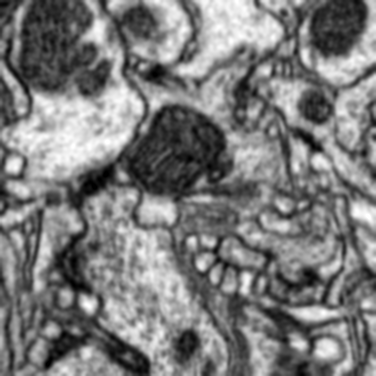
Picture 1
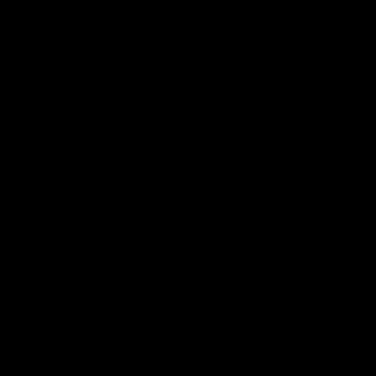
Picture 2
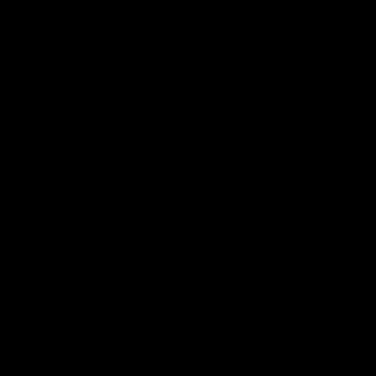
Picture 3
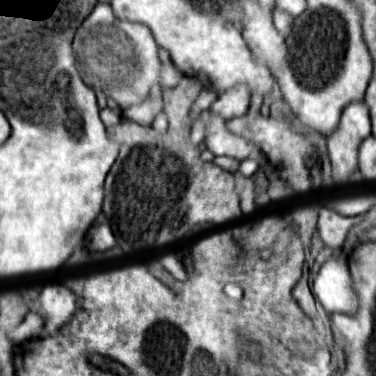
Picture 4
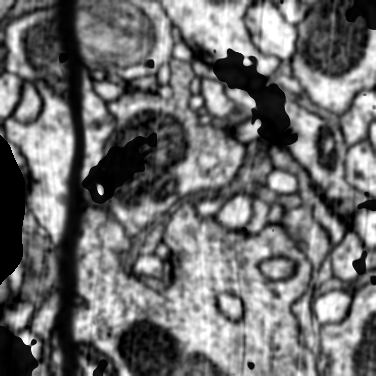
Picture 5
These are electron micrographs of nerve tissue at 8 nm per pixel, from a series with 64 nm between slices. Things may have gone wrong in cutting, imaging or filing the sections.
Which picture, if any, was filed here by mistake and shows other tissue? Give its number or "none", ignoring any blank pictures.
none

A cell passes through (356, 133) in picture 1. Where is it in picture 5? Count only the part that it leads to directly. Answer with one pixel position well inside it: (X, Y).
(367, 106)

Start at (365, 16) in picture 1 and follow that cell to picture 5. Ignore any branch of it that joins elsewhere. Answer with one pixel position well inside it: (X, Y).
(344, 55)

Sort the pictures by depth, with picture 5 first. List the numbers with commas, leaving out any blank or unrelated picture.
5, 4, 1

